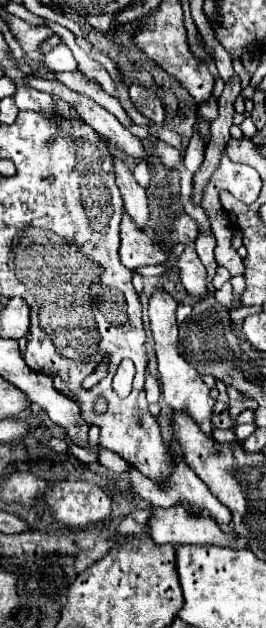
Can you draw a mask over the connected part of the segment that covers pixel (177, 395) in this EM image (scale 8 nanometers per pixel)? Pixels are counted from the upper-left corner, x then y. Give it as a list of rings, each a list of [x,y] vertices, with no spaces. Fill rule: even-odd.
[[[154,288],[150,294],[150,328],[152,336],[156,342],[156,358],[158,358],[158,374],[162,380],[162,396],[164,402],[172,410],[188,410],[188,414],[198,422],[200,430],[208,436],[212,436],[214,424],[210,422],[212,416],[212,406],[214,400],[210,398],[210,388],[202,382],[202,376],[178,354],[178,322],[176,322],[176,300],[164,290],[164,288]]]

